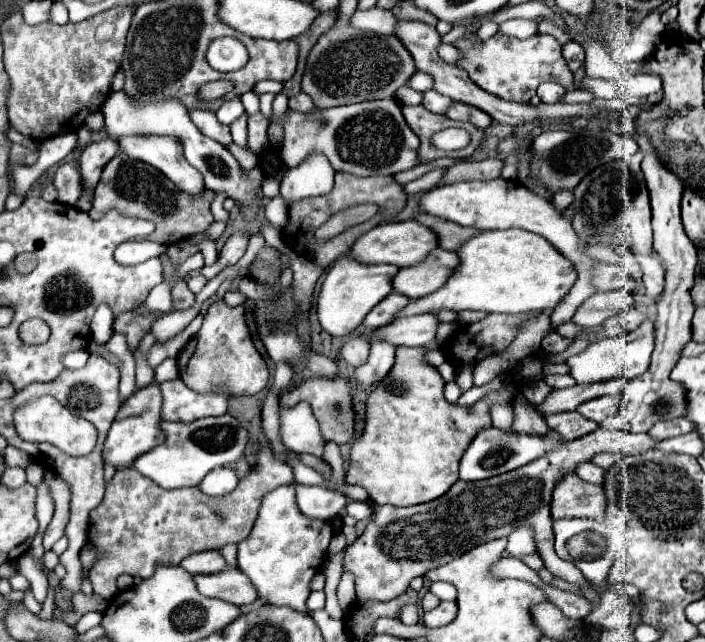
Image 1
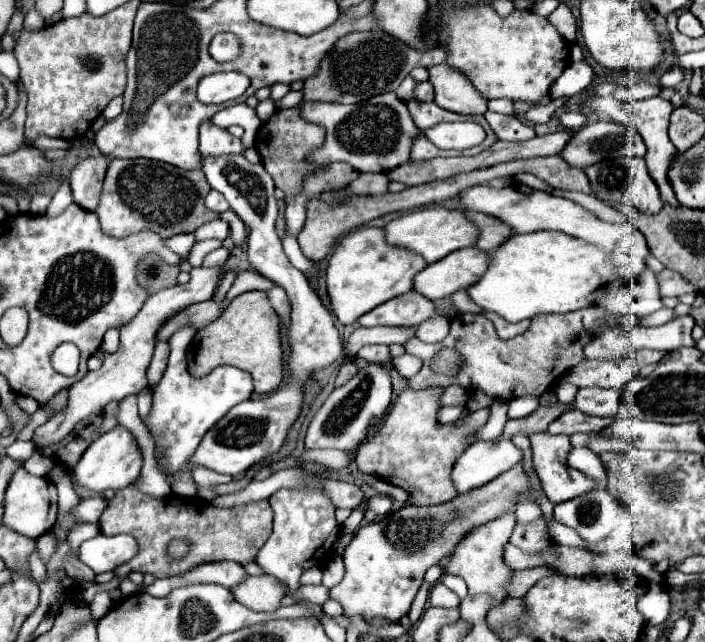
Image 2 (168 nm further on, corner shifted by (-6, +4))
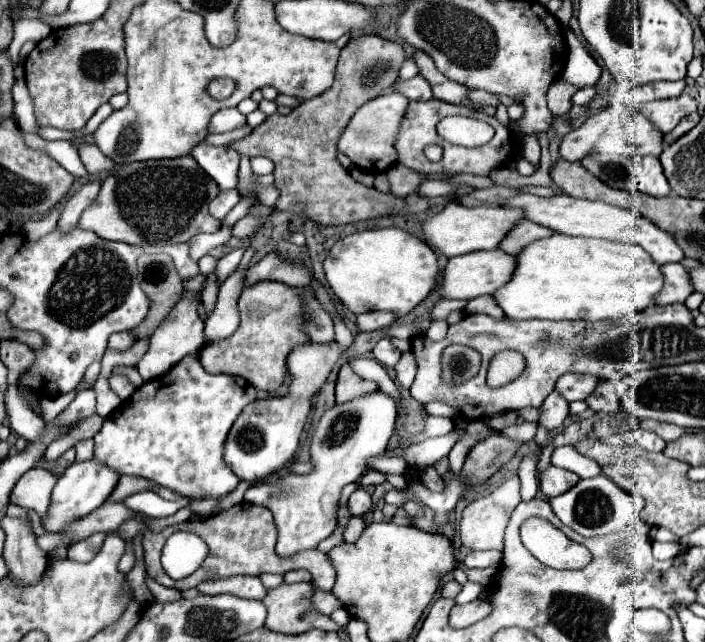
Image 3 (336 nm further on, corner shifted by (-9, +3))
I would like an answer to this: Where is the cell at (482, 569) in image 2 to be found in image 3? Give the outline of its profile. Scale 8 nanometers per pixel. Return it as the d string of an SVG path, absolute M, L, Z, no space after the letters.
M512 477L506 483L502 483L500 487L496 487L490 495L476 499L474 503L470 503L464 513L462 513L462 521L460 521L460 541L466 549L470 551L484 551L484 549L502 549L504 547L504 531L508 525L508 519L514 511L514 507L520 503L520 479Z

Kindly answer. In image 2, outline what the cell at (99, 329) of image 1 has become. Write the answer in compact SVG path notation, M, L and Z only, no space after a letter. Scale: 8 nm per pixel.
M109 328L103 338L103 350L111 354L117 350L117 346L119 346L119 328Z

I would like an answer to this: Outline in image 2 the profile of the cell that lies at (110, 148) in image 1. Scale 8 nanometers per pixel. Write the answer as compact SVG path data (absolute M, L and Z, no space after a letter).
M105 154L89 156L81 160L69 176L69 184L73 190L73 200L83 210L95 210L99 206L99 196L103 190L103 178L107 172L109 158Z

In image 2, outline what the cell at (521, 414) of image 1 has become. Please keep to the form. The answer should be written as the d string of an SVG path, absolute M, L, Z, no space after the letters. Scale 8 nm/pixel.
M549 432L545 434L531 434L529 436L531 440L531 452L533 452L533 466L535 466L535 472L541 480L541 486L545 490L545 494L549 496L549 500L553 504L561 504L561 502L567 502L569 498L575 498L575 496L581 496L581 494L587 494L589 490L597 490L599 484L589 478L589 476L583 476L581 472L577 472L575 468L567 466L567 454L571 450L571 442L569 442L569 436L561 434L561 436L553 436Z

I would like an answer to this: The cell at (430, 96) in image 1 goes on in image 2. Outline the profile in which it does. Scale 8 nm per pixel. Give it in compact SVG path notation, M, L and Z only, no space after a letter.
M419 82L415 88L415 98L421 102L433 102L435 100L435 90L431 82Z

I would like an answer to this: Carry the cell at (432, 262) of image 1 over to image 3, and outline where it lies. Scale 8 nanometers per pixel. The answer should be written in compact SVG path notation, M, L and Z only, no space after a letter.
M500 249L492 251L474 251L466 255L452 257L446 265L444 279L442 279L442 297L446 299L474 299L480 295L490 295L504 287L508 279L512 277L512 271L516 269L516 257L508 255Z

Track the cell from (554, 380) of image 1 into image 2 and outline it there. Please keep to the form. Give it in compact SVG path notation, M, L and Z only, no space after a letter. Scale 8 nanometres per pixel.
M563 378L563 380L559 380L557 386L555 386L555 394L557 394L557 398L559 398L561 402L573 402L573 398L575 398L575 394L577 394L577 388L575 388L575 386L569 386L569 384L565 382L565 378Z

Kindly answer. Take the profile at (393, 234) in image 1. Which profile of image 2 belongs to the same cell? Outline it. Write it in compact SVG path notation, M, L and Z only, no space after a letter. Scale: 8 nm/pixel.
M433 206L433 208L419 208L413 212L407 212L391 220L385 226L385 240L389 242L389 246L411 250L423 256L427 264L431 264L431 262L441 260L453 250L473 246L473 242L477 240L477 228L465 218L461 210L447 210L443 206Z

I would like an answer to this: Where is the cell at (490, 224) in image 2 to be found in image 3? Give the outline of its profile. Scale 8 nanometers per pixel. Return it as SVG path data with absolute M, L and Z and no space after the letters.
M524 219L524 221L520 221L520 223L506 235L506 239L500 243L500 249L506 251L506 253L510 253L510 255L518 255L528 243L532 243L532 241L536 241L536 239L550 237L550 235L554 235L552 229L542 227L542 225L536 225L536 223L528 221L528 219Z

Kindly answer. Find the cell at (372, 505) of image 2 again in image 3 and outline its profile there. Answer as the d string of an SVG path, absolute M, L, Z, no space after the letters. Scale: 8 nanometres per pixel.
M392 489L392 491L388 491L386 493L386 503L390 503L390 505L396 505L396 507L402 507L406 501L408 501L408 495L406 495L406 491L400 491L400 489Z

